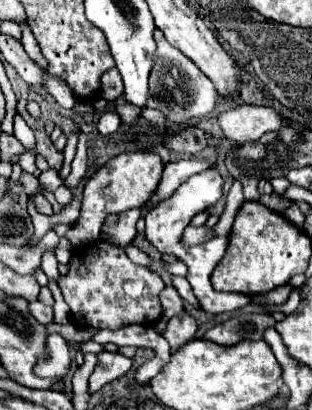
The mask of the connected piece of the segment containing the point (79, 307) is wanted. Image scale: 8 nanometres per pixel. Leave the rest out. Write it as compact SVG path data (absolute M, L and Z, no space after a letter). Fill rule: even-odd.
M107 241L75 247L69 261L69 273L61 275L57 283L65 303L71 307L73 323L83 327L117 331L133 323L153 325L163 313L159 293L165 285L161 277L147 267L131 263L121 247L109 245Z

